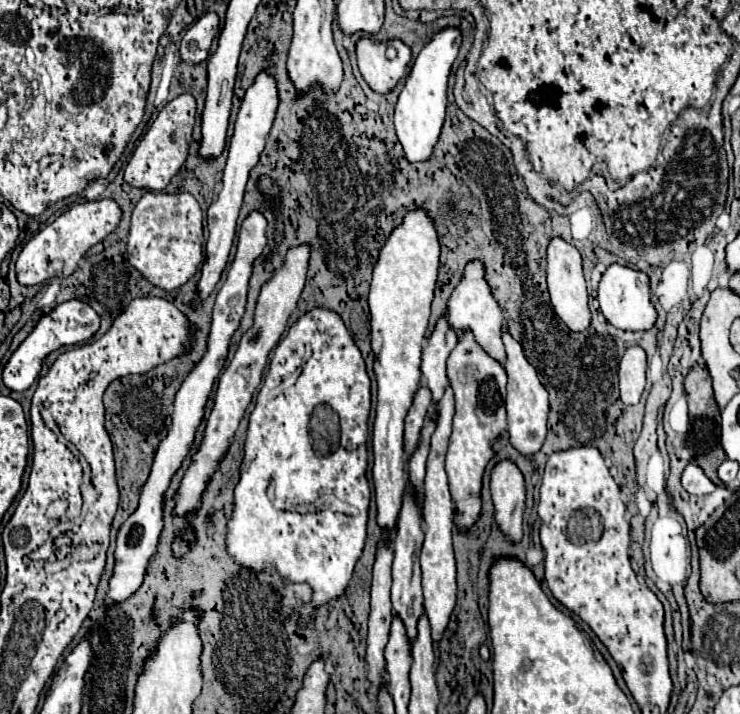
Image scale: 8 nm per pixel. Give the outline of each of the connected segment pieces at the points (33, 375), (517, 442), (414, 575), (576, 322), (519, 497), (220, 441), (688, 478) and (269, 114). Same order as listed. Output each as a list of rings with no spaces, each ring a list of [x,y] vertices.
[[[67,300],[67,302],[59,304],[51,314],[47,314],[39,320],[35,330],[23,340],[23,344],[9,358],[9,362],[3,370],[5,386],[15,390],[15,392],[27,390],[37,380],[37,374],[41,370],[41,362],[49,352],[53,352],[61,346],[79,344],[81,338],[91,338],[97,330],[99,330],[99,316],[89,304],[85,304],[81,300]]]
[[[503,330],[503,344],[507,352],[507,362],[505,362],[505,372],[507,372],[507,430],[509,430],[509,440],[513,448],[523,454],[523,456],[533,456],[535,452],[541,450],[545,436],[547,436],[547,416],[549,416],[549,400],[547,400],[547,390],[539,382],[535,368],[527,362],[523,356],[523,348],[519,342]]]
[[[413,490],[405,494],[403,498],[403,510],[399,514],[399,530],[395,532],[393,542],[393,588],[391,588],[391,600],[393,600],[393,612],[403,620],[409,642],[417,636],[417,622],[423,614],[423,594],[421,594],[421,568],[419,568],[419,552],[423,546],[423,520],[419,516],[419,510],[415,510],[415,496]]]
[[[553,238],[547,248],[547,288],[549,288],[553,310],[567,324],[567,328],[573,332],[587,330],[591,322],[591,312],[589,312],[587,284],[585,284],[583,266],[581,266],[581,254],[575,246],[567,244],[561,238]]]
[[[503,460],[493,468],[491,496],[495,504],[495,524],[511,542],[519,542],[523,536],[521,518],[525,508],[525,482],[513,462]]]
[[[307,246],[289,248],[283,268],[279,268],[273,274],[273,278],[261,288],[257,308],[255,308],[255,324],[253,324],[251,330],[247,330],[243,334],[231,364],[219,376],[217,392],[213,396],[213,410],[207,418],[207,424],[205,424],[205,430],[203,430],[203,440],[201,440],[199,448],[191,454],[191,464],[187,466],[187,470],[181,478],[181,486],[175,492],[173,516],[187,518],[189,514],[195,514],[199,510],[201,498],[207,490],[207,484],[209,484],[211,476],[219,470],[221,460],[227,456],[229,440],[233,438],[247,406],[251,404],[253,392],[261,382],[261,374],[263,374],[263,368],[267,364],[267,354],[277,346],[277,342],[279,342],[279,338],[285,330],[287,318],[295,310],[295,304],[299,300],[299,294],[303,290],[303,282],[305,282],[305,276],[307,276],[307,260],[309,260]]]
[[[689,464],[685,468],[681,484],[689,494],[711,494],[715,490],[715,484],[705,476],[703,468],[697,464]]]
[[[261,72],[253,86],[247,90],[239,116],[235,120],[235,132],[233,138],[229,142],[229,156],[227,156],[227,164],[223,170],[223,180],[221,180],[221,190],[215,198],[215,202],[209,206],[207,210],[207,228],[209,228],[209,238],[205,244],[205,262],[201,268],[201,280],[197,284],[197,296],[193,300],[193,308],[199,306],[199,300],[207,298],[211,294],[211,290],[215,288],[215,284],[221,278],[221,272],[225,270],[227,258],[229,258],[229,250],[235,238],[235,224],[237,224],[237,216],[239,216],[239,208],[243,204],[243,192],[245,192],[245,184],[249,178],[251,168],[259,162],[259,154],[263,152],[265,146],[265,138],[273,126],[273,118],[275,118],[275,108],[277,108],[277,82],[273,76]]]

